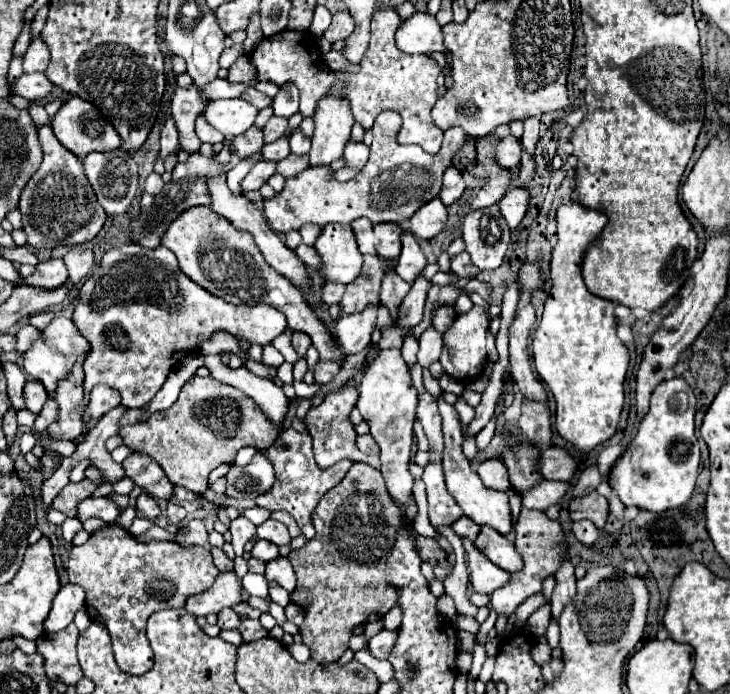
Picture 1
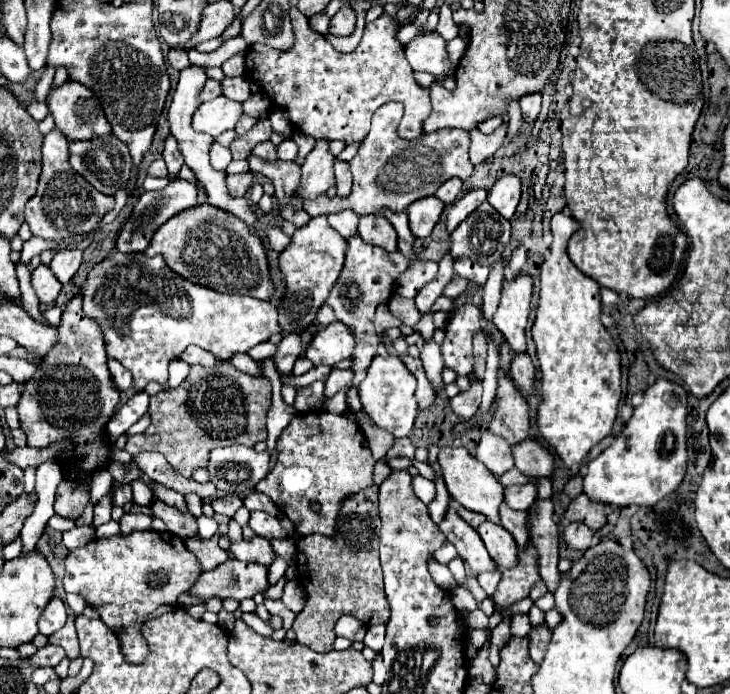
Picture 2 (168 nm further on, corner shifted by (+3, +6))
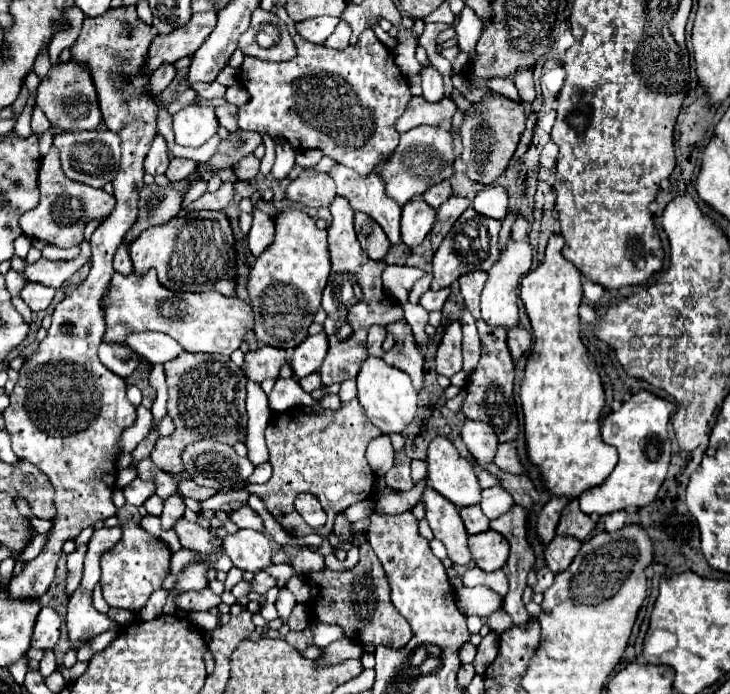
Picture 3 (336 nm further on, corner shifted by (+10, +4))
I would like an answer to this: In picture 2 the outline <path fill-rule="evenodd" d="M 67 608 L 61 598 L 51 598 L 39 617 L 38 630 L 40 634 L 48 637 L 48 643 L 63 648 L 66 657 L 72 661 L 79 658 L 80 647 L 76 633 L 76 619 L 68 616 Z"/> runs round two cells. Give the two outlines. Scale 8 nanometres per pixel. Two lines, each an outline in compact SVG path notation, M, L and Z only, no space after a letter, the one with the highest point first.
M51 598L51 601L43 609L41 617L39 617L39 633L49 637L63 628L63 625L66 624L66 618L68 618L67 608L65 601L61 598Z
M68 616L63 628L60 628L60 630L57 630L57 632L54 632L54 634L48 637L48 643L56 644L63 648L66 657L71 661L80 656L75 620L73 616Z

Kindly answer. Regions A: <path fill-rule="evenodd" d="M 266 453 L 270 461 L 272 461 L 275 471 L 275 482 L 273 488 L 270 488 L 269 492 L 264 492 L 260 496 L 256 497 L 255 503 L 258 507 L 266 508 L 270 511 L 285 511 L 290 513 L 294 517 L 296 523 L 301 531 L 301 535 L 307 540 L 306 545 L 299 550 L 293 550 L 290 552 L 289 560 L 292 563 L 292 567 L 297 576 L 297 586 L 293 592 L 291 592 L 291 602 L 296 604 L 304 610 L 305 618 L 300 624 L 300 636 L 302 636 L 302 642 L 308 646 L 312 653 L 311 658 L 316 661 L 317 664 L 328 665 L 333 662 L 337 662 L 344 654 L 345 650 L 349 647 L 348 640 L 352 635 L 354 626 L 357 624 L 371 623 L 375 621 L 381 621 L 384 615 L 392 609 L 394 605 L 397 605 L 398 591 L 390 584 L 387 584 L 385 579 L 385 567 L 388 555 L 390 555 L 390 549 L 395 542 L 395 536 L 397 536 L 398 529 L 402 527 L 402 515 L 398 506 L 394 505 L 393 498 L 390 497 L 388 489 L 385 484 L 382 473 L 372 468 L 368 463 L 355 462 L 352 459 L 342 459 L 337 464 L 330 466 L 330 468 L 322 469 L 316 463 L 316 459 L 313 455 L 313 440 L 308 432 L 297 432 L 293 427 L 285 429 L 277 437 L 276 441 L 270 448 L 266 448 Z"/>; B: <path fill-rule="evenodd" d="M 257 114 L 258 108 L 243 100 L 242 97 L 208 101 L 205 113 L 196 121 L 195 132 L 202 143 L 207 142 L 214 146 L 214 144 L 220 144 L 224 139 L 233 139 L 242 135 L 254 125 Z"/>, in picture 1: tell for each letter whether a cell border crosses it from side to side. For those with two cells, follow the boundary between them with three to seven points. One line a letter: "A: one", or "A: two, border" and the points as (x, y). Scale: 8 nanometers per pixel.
A: two, border (355, 462), (342, 479), (317, 502), (311, 513), (314, 534), (307, 541)
B: two, border (203, 114), (204, 119), (225, 138)

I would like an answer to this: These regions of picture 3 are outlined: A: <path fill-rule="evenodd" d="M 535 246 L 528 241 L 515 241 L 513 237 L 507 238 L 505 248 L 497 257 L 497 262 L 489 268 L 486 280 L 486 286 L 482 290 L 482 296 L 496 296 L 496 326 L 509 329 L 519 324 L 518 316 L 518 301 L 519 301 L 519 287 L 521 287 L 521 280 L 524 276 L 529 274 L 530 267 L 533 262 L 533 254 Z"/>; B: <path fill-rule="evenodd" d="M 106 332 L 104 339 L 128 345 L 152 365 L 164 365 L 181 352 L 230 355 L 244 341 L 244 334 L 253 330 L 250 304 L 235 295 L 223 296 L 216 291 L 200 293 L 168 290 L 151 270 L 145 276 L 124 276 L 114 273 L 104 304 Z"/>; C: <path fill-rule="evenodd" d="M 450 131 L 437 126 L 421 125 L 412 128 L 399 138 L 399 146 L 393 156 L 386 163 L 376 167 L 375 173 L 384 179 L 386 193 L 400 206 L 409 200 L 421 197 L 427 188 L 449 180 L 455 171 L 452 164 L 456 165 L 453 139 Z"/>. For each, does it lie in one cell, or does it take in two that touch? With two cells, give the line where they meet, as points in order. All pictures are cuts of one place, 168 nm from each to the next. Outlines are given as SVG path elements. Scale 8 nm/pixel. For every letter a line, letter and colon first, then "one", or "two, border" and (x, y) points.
A: one
B: two, border (125, 344), (125, 338), (133, 332), (155, 330), (169, 335), (183, 350)
C: one

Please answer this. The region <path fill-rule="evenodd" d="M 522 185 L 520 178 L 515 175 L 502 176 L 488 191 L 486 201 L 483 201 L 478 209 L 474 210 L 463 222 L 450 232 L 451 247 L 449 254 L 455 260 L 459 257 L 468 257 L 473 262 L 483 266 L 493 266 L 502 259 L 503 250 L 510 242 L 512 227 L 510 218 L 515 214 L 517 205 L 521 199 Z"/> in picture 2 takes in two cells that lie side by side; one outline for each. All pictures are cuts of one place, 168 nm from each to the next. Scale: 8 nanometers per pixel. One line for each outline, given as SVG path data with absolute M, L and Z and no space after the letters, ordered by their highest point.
M515 175L502 176L488 191L486 201L503 215L503 218L510 220L515 214L517 205L521 199L522 185L520 178Z
M483 201L478 209L474 210L474 213L467 216L463 222L455 227L453 232L450 232L451 247L448 253L454 260L459 257L468 257L473 262L490 267L502 259L501 255L507 243L510 242L511 234L510 220L503 218L503 215L499 214L488 201Z

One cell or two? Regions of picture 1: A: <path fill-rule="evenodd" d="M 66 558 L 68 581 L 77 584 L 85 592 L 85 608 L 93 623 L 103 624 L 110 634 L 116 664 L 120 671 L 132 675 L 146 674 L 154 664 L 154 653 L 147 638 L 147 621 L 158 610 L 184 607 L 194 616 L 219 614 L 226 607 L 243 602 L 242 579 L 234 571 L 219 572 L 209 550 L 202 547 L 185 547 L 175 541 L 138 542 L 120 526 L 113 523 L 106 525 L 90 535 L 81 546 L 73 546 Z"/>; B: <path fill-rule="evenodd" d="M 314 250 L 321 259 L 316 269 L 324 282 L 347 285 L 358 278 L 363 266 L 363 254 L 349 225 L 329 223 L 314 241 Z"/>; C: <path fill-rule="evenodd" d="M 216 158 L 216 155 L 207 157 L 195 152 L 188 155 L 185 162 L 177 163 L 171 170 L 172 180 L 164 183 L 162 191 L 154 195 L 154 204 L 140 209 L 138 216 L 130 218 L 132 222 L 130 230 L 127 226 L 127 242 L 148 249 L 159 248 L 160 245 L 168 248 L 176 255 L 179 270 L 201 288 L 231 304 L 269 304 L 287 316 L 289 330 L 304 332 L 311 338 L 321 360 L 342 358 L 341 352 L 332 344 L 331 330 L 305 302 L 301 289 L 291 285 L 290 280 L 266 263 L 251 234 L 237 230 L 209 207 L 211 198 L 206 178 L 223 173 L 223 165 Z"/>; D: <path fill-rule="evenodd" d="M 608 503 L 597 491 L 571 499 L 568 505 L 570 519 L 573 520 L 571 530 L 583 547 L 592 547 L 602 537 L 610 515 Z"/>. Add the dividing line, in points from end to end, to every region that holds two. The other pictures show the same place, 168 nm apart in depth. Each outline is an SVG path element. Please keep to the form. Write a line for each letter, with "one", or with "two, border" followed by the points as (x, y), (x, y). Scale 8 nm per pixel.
A: two, border (219, 572), (209, 587), (192, 595), (185, 602), (184, 606)
B: one
C: two, border (208, 206), (188, 207), (163, 232), (160, 239), (161, 244)
D: two, border (573, 522), (580, 519), (588, 519), (601, 532)

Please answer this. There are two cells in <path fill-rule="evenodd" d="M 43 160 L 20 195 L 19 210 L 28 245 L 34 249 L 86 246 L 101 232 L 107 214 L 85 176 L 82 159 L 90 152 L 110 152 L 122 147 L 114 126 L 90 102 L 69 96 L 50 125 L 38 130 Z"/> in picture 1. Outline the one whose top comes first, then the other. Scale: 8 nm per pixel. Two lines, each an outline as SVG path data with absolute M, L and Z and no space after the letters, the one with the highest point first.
M71 95L63 101L62 107L53 116L49 126L52 127L58 141L80 160L90 152L110 152L122 147L123 144L109 120L90 102L83 100L80 96Z
M42 126L38 136L43 150L42 165L27 181L17 208L28 245L34 249L90 245L106 223L107 214L85 176L82 160L58 141L51 126Z

